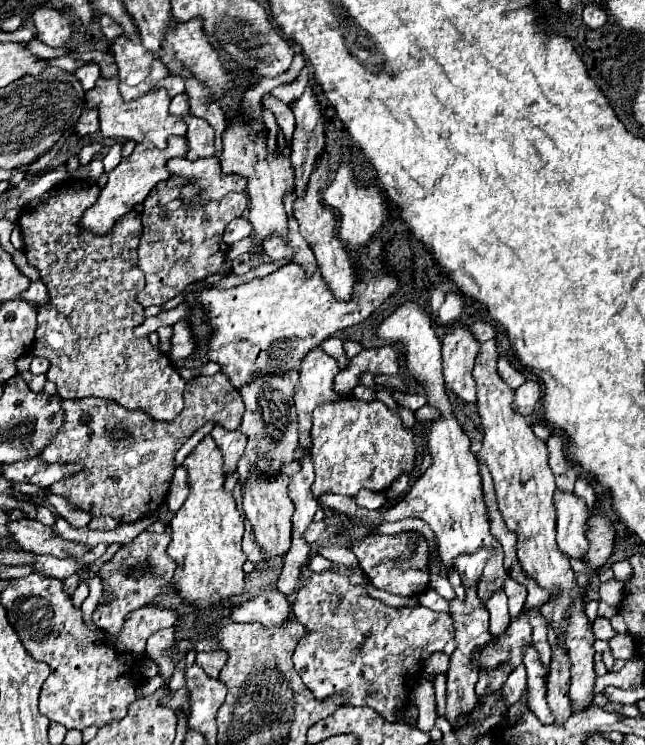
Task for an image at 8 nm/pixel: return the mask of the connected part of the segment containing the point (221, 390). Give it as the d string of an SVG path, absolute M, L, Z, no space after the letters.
M226 374L198 376L194 382L186 384L184 402L186 402L184 410L172 422L156 422L144 412L130 412L118 406L116 402L102 398L62 400L66 422L60 428L58 436L40 454L40 458L44 458L46 462L76 462L82 464L84 470L50 486L50 492L68 498L78 508L92 512L92 516L112 516L116 522L136 522L142 516L154 514L166 500L168 486L174 476L174 456L180 450L180 444L184 444L208 420L214 420L226 430L238 430L242 422L244 414L242 396L238 390L234 390Z

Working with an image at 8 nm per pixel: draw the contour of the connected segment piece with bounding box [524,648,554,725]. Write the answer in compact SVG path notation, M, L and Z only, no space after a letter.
M534 648L526 650L524 664L528 670L528 708L538 716L542 724L553 724L554 716L546 702L546 666Z

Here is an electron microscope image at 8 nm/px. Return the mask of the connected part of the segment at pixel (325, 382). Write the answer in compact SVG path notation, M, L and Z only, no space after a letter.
M314 348L302 358L300 382L294 392L294 406L298 414L298 444L302 450L312 446L310 428L312 428L312 410L320 402L338 400L340 396L332 390L334 376L338 374L338 364L332 356L326 356L322 348Z

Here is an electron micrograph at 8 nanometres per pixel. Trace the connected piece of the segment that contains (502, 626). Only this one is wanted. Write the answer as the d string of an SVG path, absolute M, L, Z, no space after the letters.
M498 590L496 594L492 594L492 598L486 602L486 610L490 612L490 634L492 636L500 636L500 634L506 631L508 622L510 622L510 614L508 614L508 604L506 604L504 590Z

